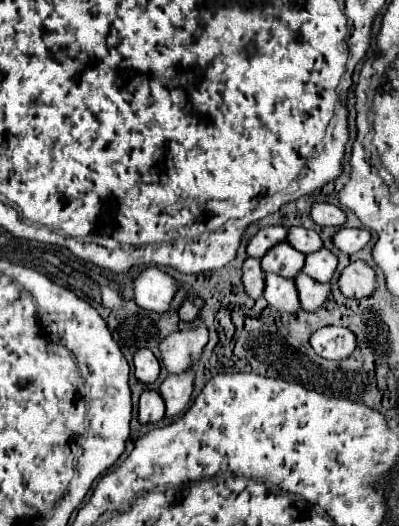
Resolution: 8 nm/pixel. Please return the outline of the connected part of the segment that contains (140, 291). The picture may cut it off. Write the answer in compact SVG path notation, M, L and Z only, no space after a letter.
M144 268L132 282L134 300L144 310L164 312L168 310L174 294L176 294L176 280L164 274L160 268Z

